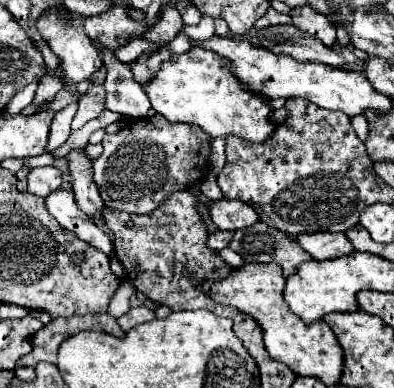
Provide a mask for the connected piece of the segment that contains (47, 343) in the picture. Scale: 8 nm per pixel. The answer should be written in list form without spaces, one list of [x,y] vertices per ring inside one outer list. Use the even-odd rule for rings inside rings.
[[[107,313],[83,315],[83,317],[57,317],[57,319],[51,319],[51,323],[41,327],[31,337],[33,351],[19,361],[19,367],[31,367],[33,369],[39,361],[55,363],[57,361],[57,349],[67,337],[71,337],[79,331],[89,331],[93,327],[103,327],[105,333],[111,333],[115,337],[125,335],[125,331],[119,327],[117,319],[113,319]]]

